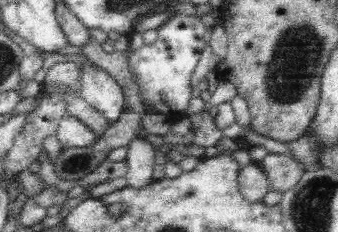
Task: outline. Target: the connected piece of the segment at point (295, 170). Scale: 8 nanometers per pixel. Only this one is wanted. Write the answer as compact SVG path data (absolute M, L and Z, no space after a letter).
M268 153L258 164L266 173L270 189L285 192L292 188L304 172L292 155L283 153Z

